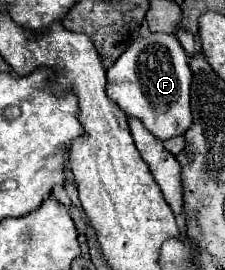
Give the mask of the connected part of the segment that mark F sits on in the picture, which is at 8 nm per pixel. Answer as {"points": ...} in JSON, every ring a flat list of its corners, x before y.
{"points":[[150,33,138,37,108,69,106,93,124,113,138,117,150,133,166,141,174,135,184,135,190,127,190,81,192,71,188,67,188,55,176,35]]}

